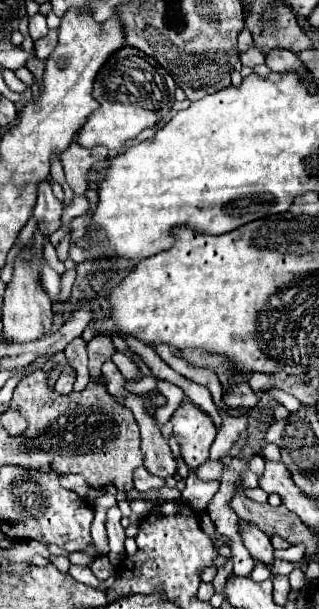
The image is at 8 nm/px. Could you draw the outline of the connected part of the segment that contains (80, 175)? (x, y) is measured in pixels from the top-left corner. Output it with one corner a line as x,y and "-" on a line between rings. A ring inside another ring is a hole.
76,141
70,143
68,151
62,155
62,167
66,173
66,183
72,187
74,195
84,195
84,191
88,189
88,183
84,183
84,175
88,173
88,169
98,163
104,161
108,157
108,149
106,147
82,147

